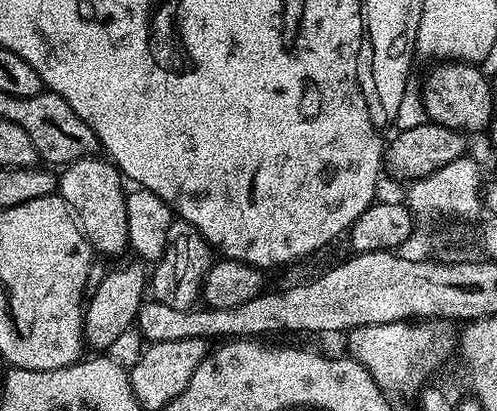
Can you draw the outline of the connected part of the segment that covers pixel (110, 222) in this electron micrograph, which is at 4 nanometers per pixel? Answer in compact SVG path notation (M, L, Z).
M100 155L83 156L72 164L64 165L59 176L59 194L67 203L77 210L81 219L81 228L94 253L105 256L117 256L129 248L127 234L126 189L121 189L123 177L117 171L113 161Z

